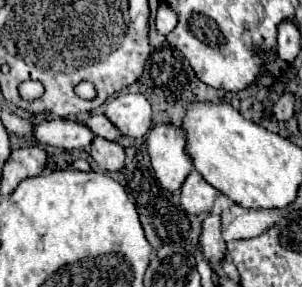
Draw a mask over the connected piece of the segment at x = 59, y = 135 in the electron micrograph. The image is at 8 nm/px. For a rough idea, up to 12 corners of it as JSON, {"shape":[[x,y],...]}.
{"shape":[[56,117],[34,129],[38,143],[84,149],[94,133],[80,121]]}

